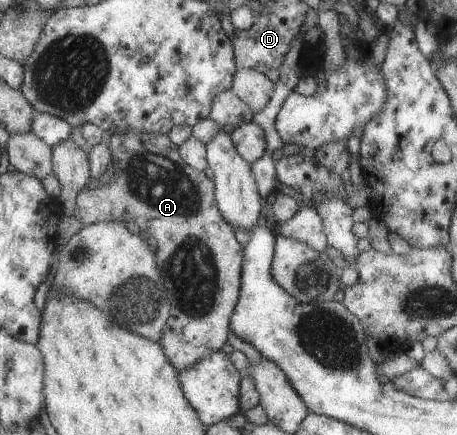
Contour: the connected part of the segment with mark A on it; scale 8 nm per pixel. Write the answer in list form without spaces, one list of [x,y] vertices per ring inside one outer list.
[[[128,129],[124,131],[124,133],[110,134],[107,137],[107,142],[116,171],[108,186],[91,191],[85,189],[81,193],[78,193],[73,216],[80,220],[84,226],[99,222],[119,222],[120,224],[126,224],[132,221],[138,224],[142,232],[146,231],[146,234],[154,237],[154,239],[158,241],[158,249],[156,249],[155,252],[157,257],[157,267],[160,269],[161,279],[164,281],[166,289],[168,289],[167,297],[169,307],[171,308],[169,310],[169,319],[165,324],[166,331],[159,343],[162,345],[170,363],[172,363],[175,368],[180,371],[190,365],[193,365],[194,363],[200,362],[205,356],[208,355],[208,353],[212,351],[219,351],[228,340],[228,335],[231,333],[231,318],[234,314],[241,289],[241,274],[243,269],[242,245],[238,243],[238,239],[235,237],[234,228],[224,220],[222,213],[217,207],[215,184],[208,179],[204,172],[186,165],[186,163],[181,159],[179,147],[174,145],[166,134],[154,134],[147,132],[141,133]]]

